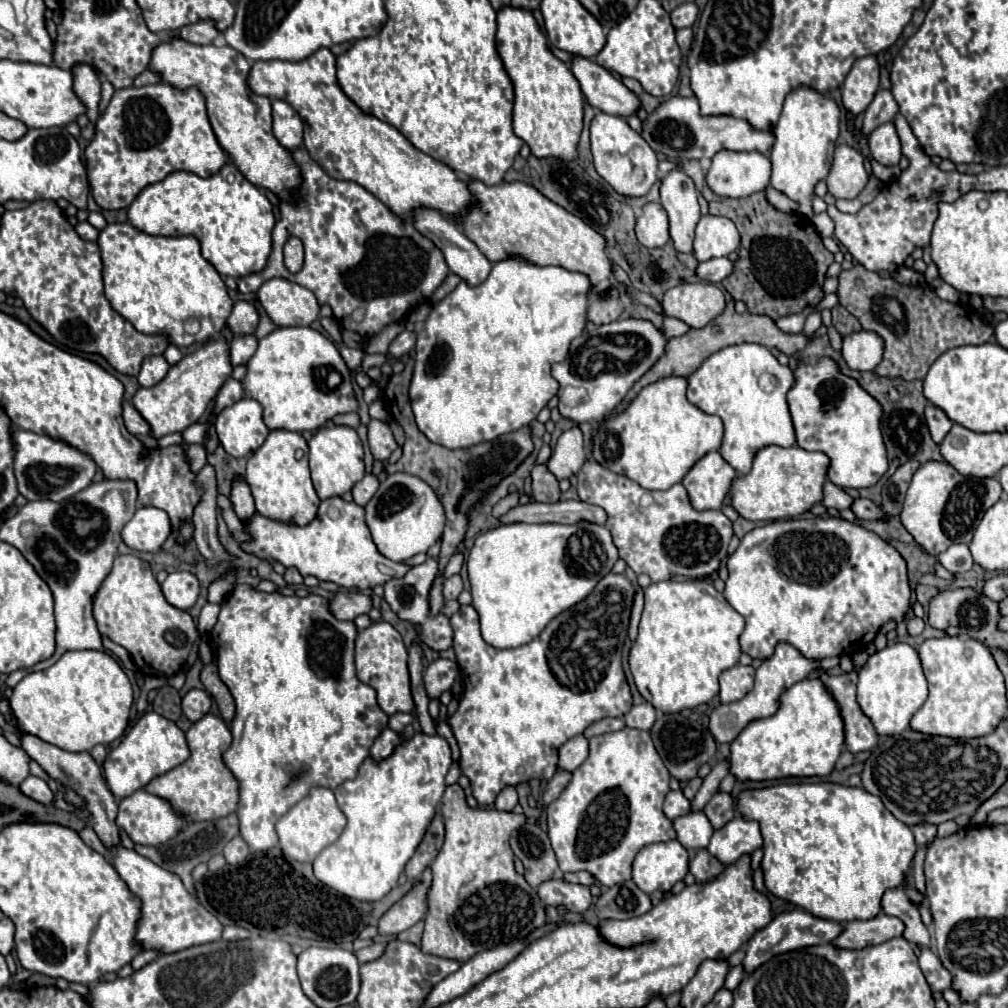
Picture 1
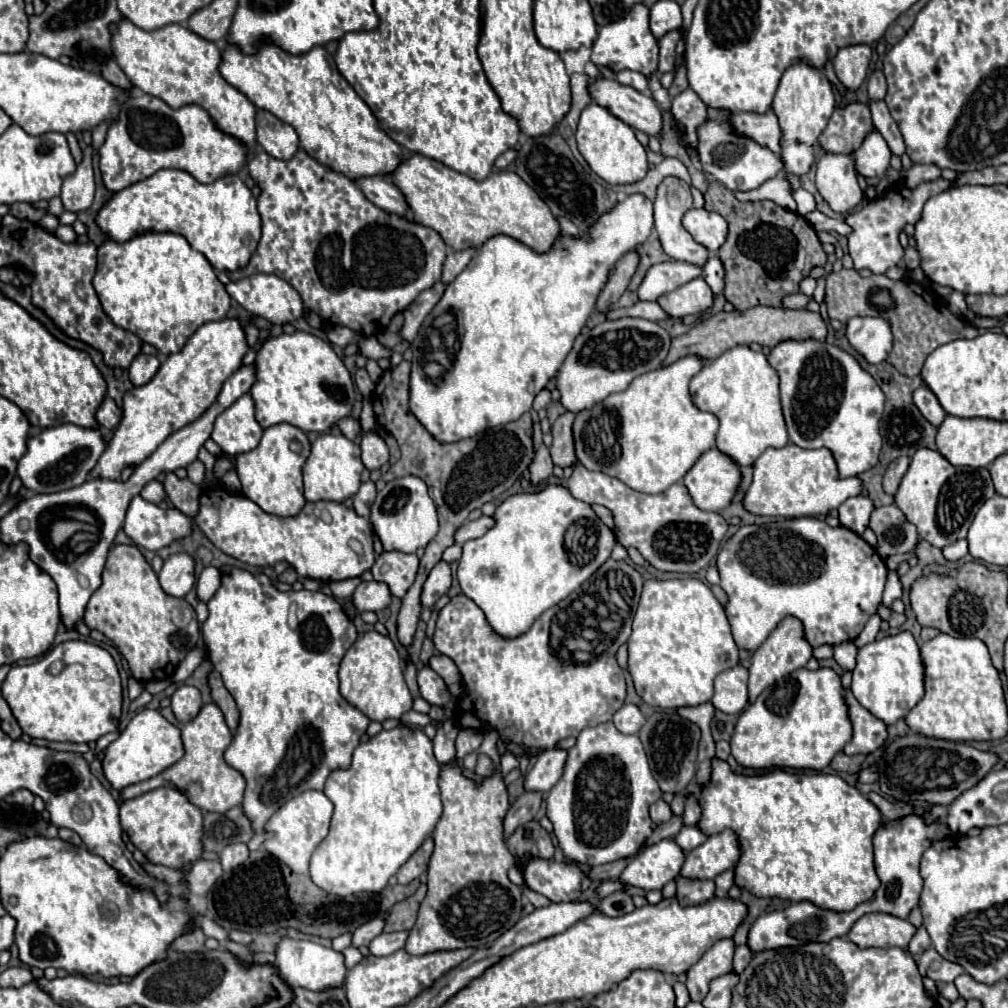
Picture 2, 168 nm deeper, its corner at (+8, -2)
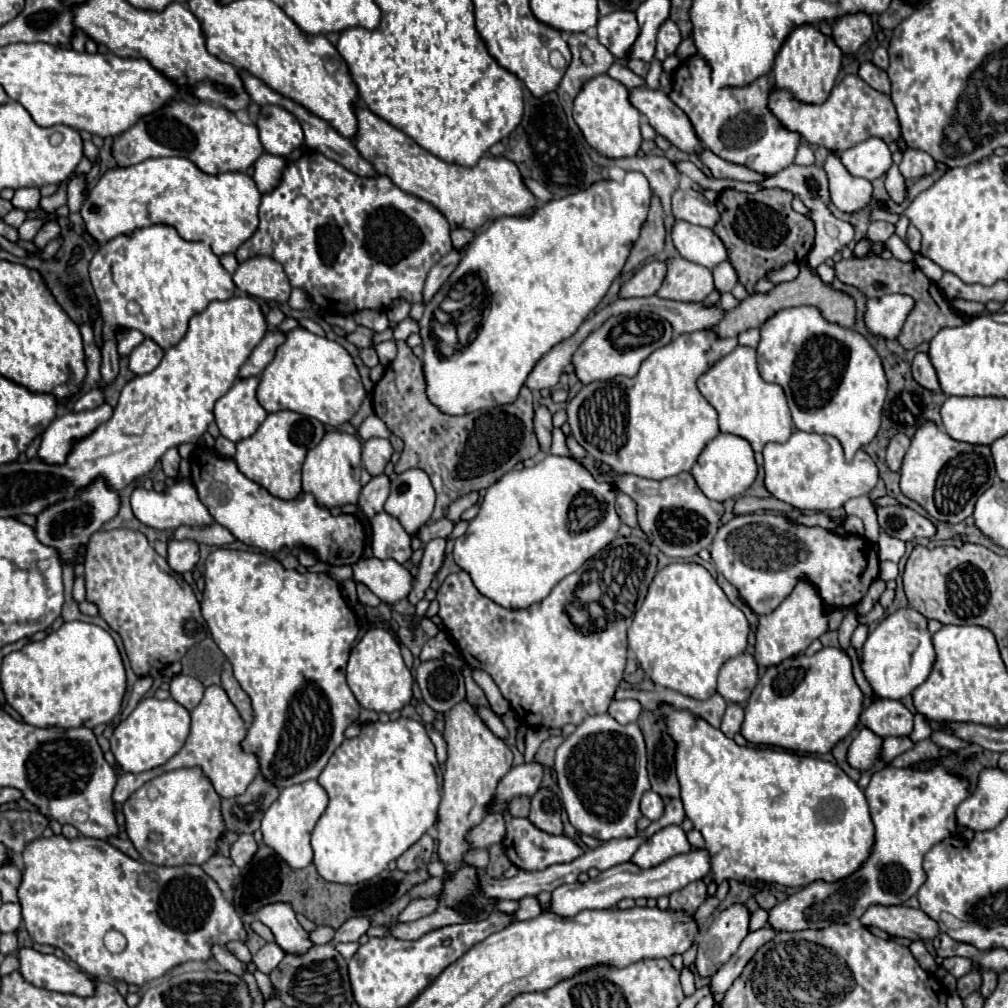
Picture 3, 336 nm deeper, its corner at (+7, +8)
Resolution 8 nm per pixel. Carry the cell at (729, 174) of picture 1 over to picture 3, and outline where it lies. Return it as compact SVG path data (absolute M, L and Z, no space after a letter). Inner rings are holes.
M700 54L690 56L672 72L672 90L668 96L688 114L698 138L708 150L760 174L780 172L794 162L802 138L798 132L784 128L770 112L768 94L772 92L772 86L768 76L760 76L752 84L740 88L714 88L710 84L710 66Z

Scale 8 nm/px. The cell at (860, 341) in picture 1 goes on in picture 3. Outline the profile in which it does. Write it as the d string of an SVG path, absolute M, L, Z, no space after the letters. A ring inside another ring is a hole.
M886 294L868 300L866 326L872 334L882 338L896 338L914 308L914 298L906 294Z

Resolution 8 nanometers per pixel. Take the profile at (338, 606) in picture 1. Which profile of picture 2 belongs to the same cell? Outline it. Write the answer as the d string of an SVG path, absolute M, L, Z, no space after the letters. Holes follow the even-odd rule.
M361 582L353 592L353 606L357 612L377 612L389 606L391 592L379 582Z

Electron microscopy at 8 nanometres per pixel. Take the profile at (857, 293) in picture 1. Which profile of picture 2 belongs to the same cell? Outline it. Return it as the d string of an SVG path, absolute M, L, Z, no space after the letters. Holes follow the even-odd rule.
M855 270L831 272L825 284L825 302L829 318L841 324L845 324L853 316L885 318L893 332L893 350L887 356L887 362L903 376L917 376L925 364L925 358L935 348L959 338L979 336L979 330L973 324L951 314L941 302L941 298L927 294L923 286L911 280L895 282L887 276L863 278Z

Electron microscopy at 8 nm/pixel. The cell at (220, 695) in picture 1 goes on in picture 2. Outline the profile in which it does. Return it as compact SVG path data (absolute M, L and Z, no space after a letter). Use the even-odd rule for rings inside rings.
M215 670L209 674L209 688L211 688L211 698L221 708L229 730L235 732L237 722L239 722L239 712L237 712L237 706L235 706L233 696L227 692L227 688L223 686L223 680L221 680L219 672L215 672Z

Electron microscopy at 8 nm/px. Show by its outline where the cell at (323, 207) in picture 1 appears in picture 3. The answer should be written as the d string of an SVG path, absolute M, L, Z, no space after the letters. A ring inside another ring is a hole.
M310 152L310 154L304 154L302 158L298 158L296 162L288 164L282 172L282 178L280 178L280 184L262 196L262 204L260 204L260 224L256 228L256 232L236 250L236 258L238 262L244 262L248 258L254 258L254 256L270 256L274 258L276 262L282 264L284 272L288 274L290 278L290 284L294 288L302 288L310 294L310 298L322 306L324 310L336 310L336 312L358 312L358 310L366 310L366 308L372 308L372 310L386 310L396 298L404 298L408 300L410 304L414 302L420 302L422 300L422 288L424 288L424 280L430 272L430 268L442 258L446 256L448 252L452 250L452 242L450 242L450 224L446 220L446 216L434 208L430 202L418 198L418 196L412 196L408 192L402 192L388 176L382 176L382 174L376 174L376 176L370 176L370 178L364 178L364 176L358 176L350 170L346 170L344 166L336 164L334 160L326 158L324 154L320 152Z

